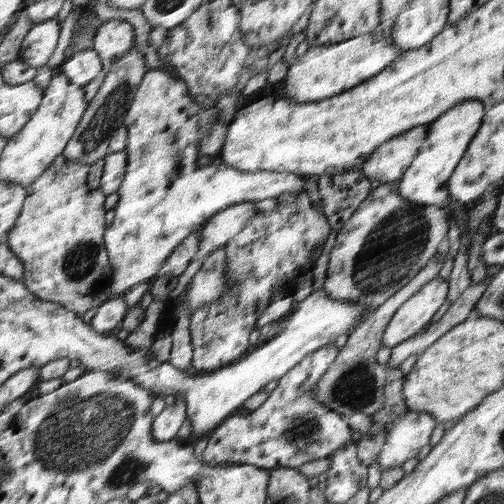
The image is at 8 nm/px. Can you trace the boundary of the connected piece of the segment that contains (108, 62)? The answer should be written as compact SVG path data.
M112 19L101 25L92 48L103 58L104 71L109 72L128 56L136 45L136 28L126 20Z

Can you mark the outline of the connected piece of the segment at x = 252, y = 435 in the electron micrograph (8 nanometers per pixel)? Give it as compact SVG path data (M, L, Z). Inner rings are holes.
M334 344L320 347L316 352L307 354L294 369L287 370L283 377L278 379L278 385L266 401L255 410L236 412L228 421L225 421L209 436L209 443L204 451L203 460L206 464L252 464L262 469L284 468L298 469L307 462L330 457L336 450L348 444L354 432L350 432L348 422L339 412L330 410L321 402L315 400L311 388L313 384L328 370L339 353Z

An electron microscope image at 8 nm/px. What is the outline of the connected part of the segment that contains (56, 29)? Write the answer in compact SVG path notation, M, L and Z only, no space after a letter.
M58 17L38 23L24 41L22 60L35 67L41 67L54 56L62 34L62 22Z

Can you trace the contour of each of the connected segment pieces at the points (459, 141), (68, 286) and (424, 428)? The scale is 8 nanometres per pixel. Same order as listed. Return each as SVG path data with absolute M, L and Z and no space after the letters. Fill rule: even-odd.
M467 100L448 109L429 124L427 141L419 150L415 161L408 165L407 173L399 180L399 193L402 198L424 206L444 206L444 210L450 212L447 202L450 199L448 180L480 128L485 109L483 102Z
M65 154L56 158L48 171L28 187L29 196L14 230L8 234L12 250L25 262L26 276L23 280L33 294L44 300L61 302L80 315L90 312L96 304L112 298L112 284L115 282L115 266L107 247L106 224L108 196L102 190L91 190L93 165L82 161L68 161Z
M409 410L402 416L397 416L394 423L386 425L386 442L376 457L381 470L390 467L404 467L405 462L414 460L418 450L429 444L430 434L434 430L434 422L438 422L429 412Z

